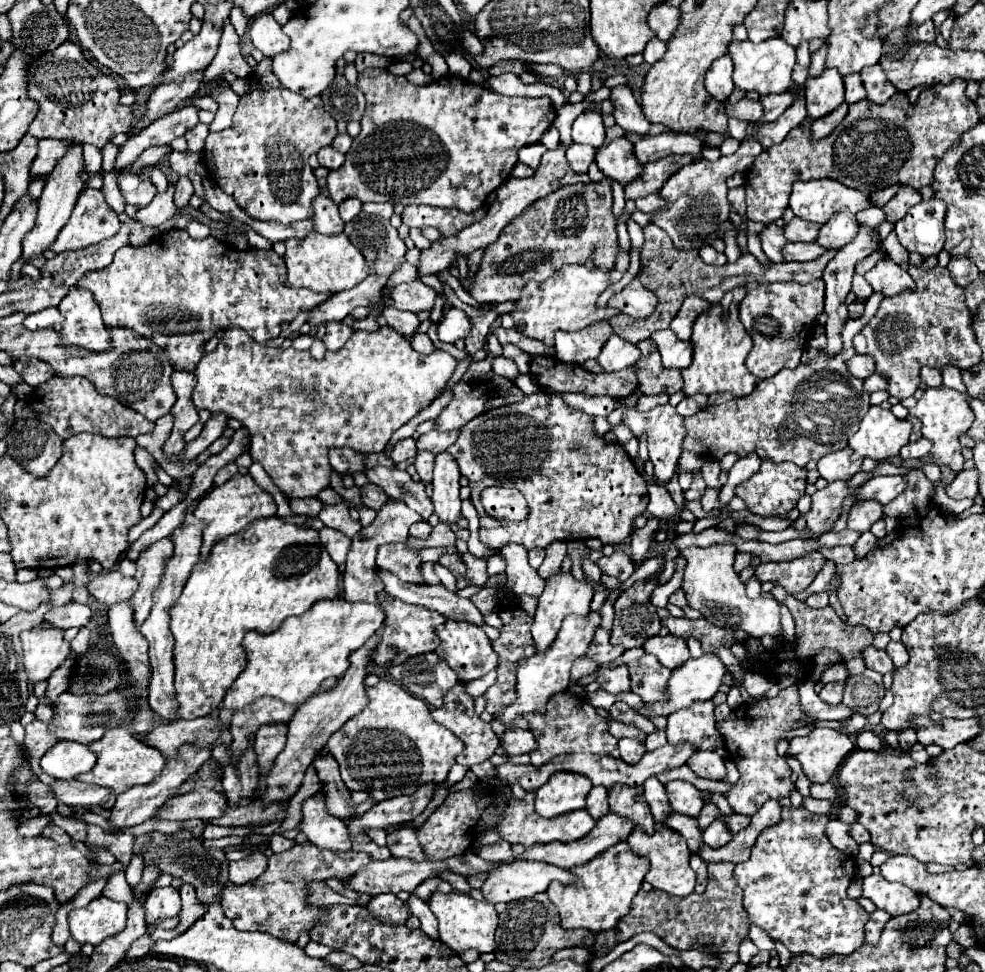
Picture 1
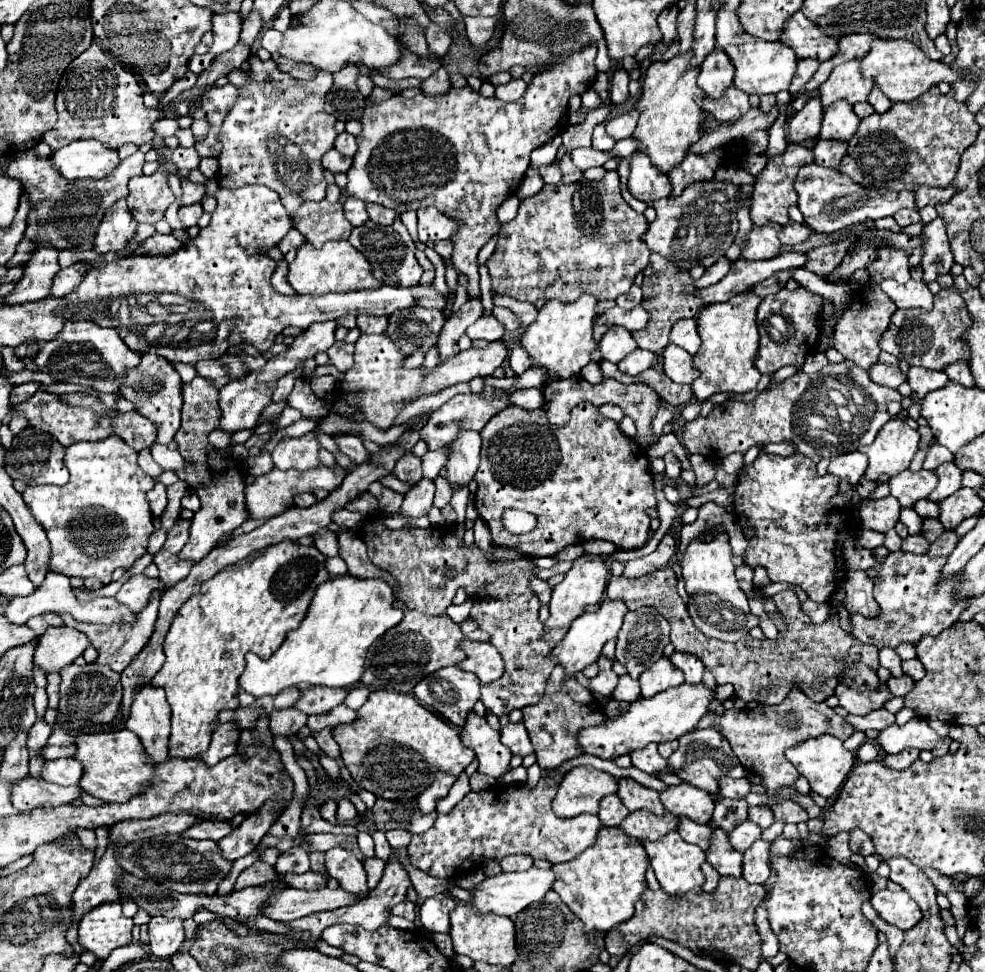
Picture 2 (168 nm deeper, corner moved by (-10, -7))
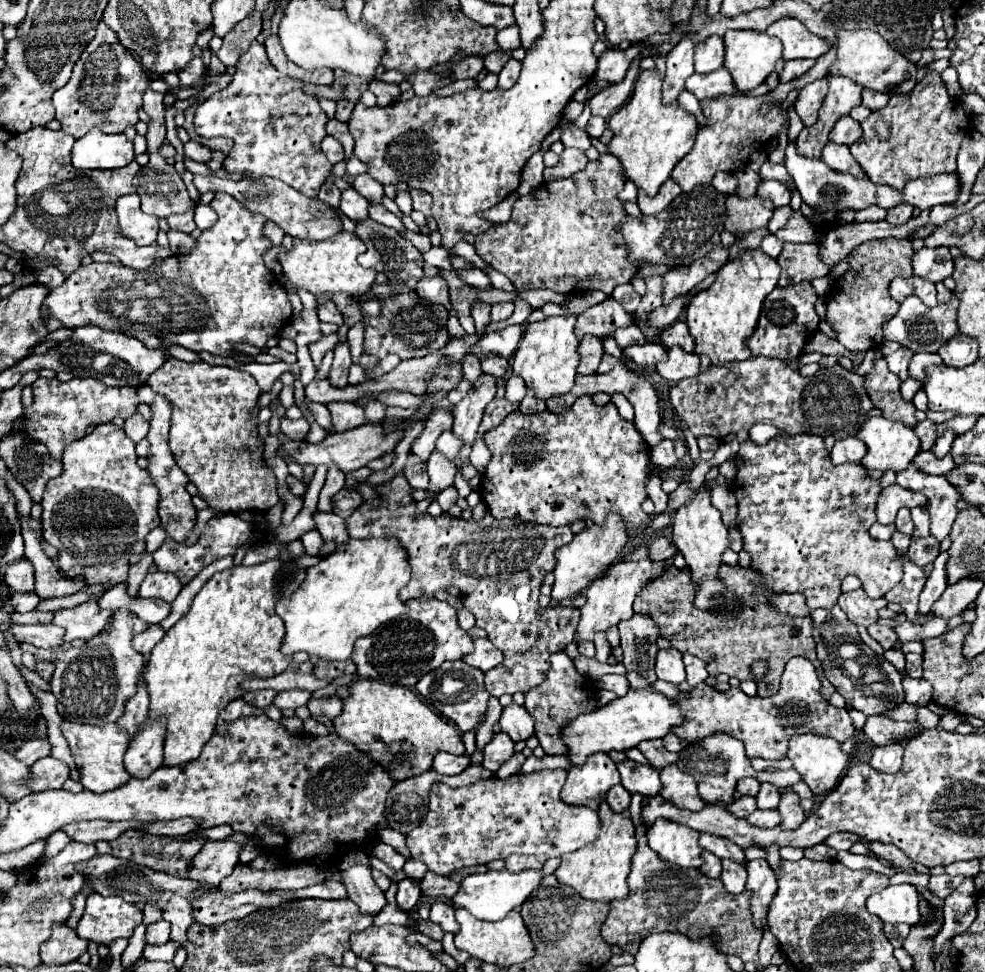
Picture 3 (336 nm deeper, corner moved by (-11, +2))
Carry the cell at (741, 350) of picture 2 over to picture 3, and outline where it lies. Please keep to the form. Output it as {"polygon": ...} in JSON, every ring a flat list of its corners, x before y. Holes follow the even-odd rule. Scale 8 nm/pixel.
{"polygon":[[743,249,735,259,729,259,719,271,717,279,707,291,697,293,687,309,689,333,695,337,695,353,711,357,713,365,731,365,751,357,745,339,757,325,763,299,777,287,781,267,777,259,765,255,761,249]]}

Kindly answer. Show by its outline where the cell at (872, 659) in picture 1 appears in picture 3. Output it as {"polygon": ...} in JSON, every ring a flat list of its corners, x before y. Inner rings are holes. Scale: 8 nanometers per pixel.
{"polygon":[[905,677,903,689,905,689,905,701,913,703,913,705,929,705,931,695,933,695,933,687,925,679]]}

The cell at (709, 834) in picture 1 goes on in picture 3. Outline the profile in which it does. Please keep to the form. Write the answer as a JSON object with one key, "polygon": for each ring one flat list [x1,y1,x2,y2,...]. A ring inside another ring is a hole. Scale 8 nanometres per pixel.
{"polygon":[[757,809,755,813,751,813,749,817,749,823,751,825,757,825,757,827,777,827,781,823,781,813,779,811,761,811]]}

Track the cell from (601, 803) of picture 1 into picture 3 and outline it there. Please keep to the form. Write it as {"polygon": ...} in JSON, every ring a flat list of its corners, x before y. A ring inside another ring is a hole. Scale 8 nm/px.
{"polygon":[[615,785,609,793,607,793,607,803,613,811,617,813,623,813,629,809,629,801,631,801,631,795,627,793,627,789,623,785]]}

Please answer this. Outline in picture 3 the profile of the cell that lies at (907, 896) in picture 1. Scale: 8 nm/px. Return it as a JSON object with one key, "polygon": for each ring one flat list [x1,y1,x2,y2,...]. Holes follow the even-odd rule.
{"polygon":[[889,885,881,893,873,893,867,899,867,911,877,915,883,923,907,923,917,925,919,895,913,885]]}

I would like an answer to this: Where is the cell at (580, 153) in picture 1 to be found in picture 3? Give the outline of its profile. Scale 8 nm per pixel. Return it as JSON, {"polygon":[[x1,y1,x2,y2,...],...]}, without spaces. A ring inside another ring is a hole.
{"polygon":[[561,119,561,123,559,123,559,127,561,127,561,143,563,143,565,147,575,147,575,149,579,149,579,151,587,151,587,149,591,147,589,135,587,135,583,129,577,129,575,125,567,125,567,127,563,129,563,123,571,123,571,121]]}

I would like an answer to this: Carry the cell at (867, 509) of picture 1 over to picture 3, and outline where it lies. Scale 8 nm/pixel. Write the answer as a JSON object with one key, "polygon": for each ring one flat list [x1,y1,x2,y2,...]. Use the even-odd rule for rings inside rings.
{"polygon":[[889,485,881,491,879,503,877,503,877,521,883,525,889,525,895,521,895,515,901,507,913,509,923,507,927,503,927,497,921,493,913,493,909,489,903,489,899,485]]}

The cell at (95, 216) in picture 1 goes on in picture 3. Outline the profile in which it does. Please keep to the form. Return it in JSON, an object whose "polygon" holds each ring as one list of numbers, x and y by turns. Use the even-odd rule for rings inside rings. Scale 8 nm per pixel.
{"polygon":[[137,193,119,197,115,203,115,211,121,233,125,233,125,237,133,239,137,245,153,245,157,241,159,219,149,217,141,211,141,199]]}

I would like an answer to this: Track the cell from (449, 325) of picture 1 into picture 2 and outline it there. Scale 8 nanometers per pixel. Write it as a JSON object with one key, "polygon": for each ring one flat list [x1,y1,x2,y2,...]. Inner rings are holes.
{"polygon":[[484,314,482,318,478,318,472,326,466,328,466,336,470,336,472,340,484,338,488,342,496,342,504,336,504,326,492,316,492,314]]}

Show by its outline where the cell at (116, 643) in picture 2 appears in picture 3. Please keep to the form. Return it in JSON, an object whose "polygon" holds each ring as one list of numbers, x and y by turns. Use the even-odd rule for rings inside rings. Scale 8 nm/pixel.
{"polygon":[[151,625,147,631,143,631,143,633,139,633,135,639,133,639,133,647,141,653,141,655,149,655,151,653,151,649,163,639,163,635,165,635,165,631,159,627,159,625]]}

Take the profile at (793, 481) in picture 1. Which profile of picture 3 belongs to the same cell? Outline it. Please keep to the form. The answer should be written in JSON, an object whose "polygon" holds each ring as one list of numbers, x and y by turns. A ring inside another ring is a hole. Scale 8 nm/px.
{"polygon":[[803,433,803,435,777,435,765,445,755,445,751,439,747,439,747,441,741,443,741,449,739,449,737,457,735,457,735,465,737,465,737,475,733,479,731,489,733,489,733,493,737,497,737,509,739,509,739,513,737,513,737,529,743,535,743,549,753,557,751,569,761,573,763,585,765,585,767,591,771,591,771,593,803,593,805,599,807,599,809,609,831,609,837,603,839,595,841,595,841,583,843,583,843,579,847,575,855,575,863,583,861,587,871,599,883,597,889,589,893,589,901,581,903,563,901,563,901,557,897,555,893,543,891,541,875,541,869,535,869,527,877,521,875,519,875,507,877,507,877,499,879,499,879,493,881,493,881,485,879,485,877,479,869,477,869,471,861,463,833,465,831,457,829,457,829,451,825,447,825,441,821,437,817,437,817,435]]}

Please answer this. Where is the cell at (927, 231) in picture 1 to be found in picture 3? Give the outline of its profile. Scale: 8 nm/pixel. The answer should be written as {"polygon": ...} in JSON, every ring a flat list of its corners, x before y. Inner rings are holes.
{"polygon":[[923,247,913,255,913,275,923,277,931,283,939,283,953,275,953,259,947,247]]}

